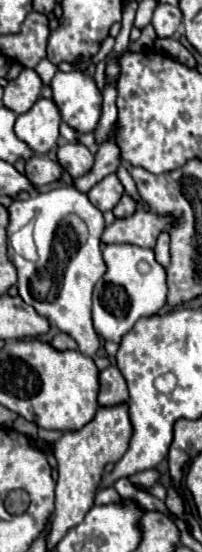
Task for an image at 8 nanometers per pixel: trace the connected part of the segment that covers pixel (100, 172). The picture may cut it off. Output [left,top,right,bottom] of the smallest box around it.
[74,127,122,193]

